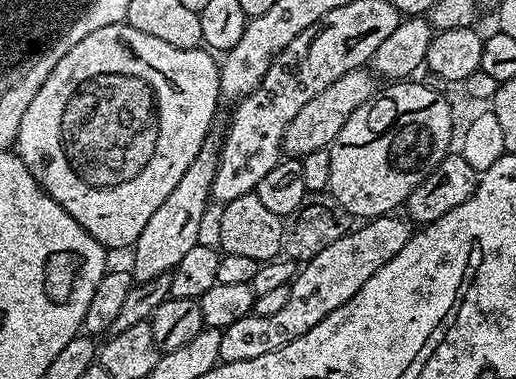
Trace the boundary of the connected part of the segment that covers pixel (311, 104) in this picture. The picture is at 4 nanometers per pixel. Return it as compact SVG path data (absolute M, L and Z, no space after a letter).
M358 69L351 73L343 73L343 77L339 77L339 81L327 85L327 89L323 89L323 93L311 97L311 101L307 101L307 105L303 105L303 109L299 109L299 113L295 113L295 121L291 121L291 125L287 125L283 144L284 154L289 157L304 157L315 149L328 148L329 144L333 142L333 138L339 133L339 129L343 129L347 117L351 117L351 113L355 113L355 109L359 109L359 105L366 103L378 90L378 87L378 80L372 70Z

